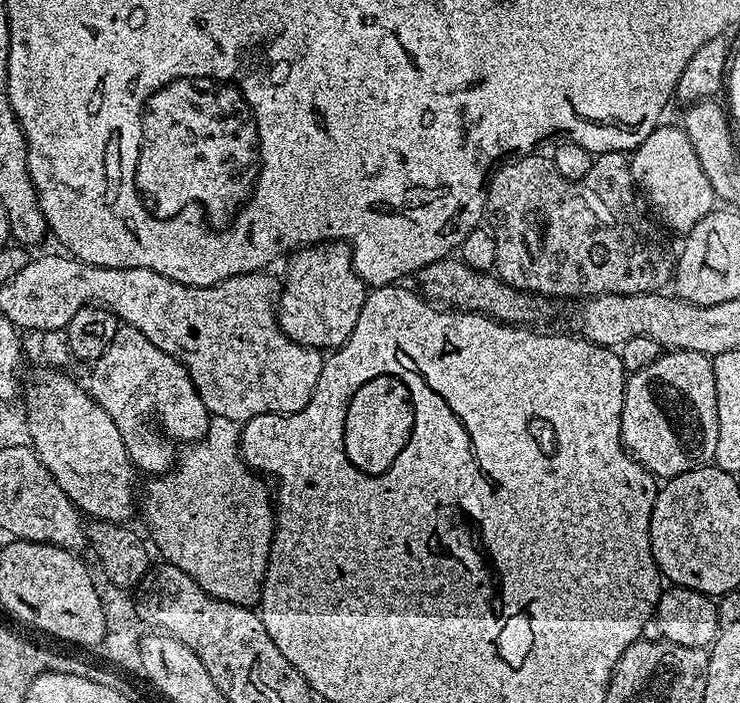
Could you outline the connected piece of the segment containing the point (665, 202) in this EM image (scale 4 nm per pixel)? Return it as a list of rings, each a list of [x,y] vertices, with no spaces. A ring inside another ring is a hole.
[[[657,126],[651,134],[637,146],[631,153],[630,163],[632,165],[632,183],[638,189],[639,195],[648,199],[648,204],[660,215],[660,220],[668,228],[673,228],[679,234],[686,234],[693,226],[701,220],[708,212],[713,211],[714,202],[718,197],[710,182],[703,173],[702,165],[698,162],[698,155],[694,154],[694,148],[690,144],[690,138],[684,133],[680,126],[675,128],[664,128]]]

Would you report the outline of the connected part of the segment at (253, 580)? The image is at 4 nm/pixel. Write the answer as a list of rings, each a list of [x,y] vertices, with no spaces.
[[[212,416],[202,439],[189,443],[165,476],[152,480],[142,492],[142,516],[152,531],[152,540],[169,564],[178,566],[202,590],[214,598],[252,606],[259,601],[260,588],[272,554],[272,538],[276,535],[274,496],[264,483],[263,475],[251,471],[240,454],[241,425],[234,420]]]

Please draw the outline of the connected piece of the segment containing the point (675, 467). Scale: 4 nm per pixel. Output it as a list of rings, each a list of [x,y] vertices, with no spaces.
[[[675,350],[665,351],[650,366],[631,373],[627,377],[624,386],[624,401],[622,402],[622,418],[620,419],[620,441],[623,442],[629,456],[644,467],[649,474],[667,482],[673,476],[686,474],[695,468],[703,468],[712,460],[714,445],[718,442],[718,396],[714,394],[714,370],[712,369],[712,357],[703,356],[700,352],[678,352]]]

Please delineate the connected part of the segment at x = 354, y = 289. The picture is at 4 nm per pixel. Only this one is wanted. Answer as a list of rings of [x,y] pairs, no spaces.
[[[343,242],[313,244],[291,253],[289,260],[276,306],[280,328],[304,348],[340,348],[350,338],[358,314],[362,314],[366,295],[364,281],[352,269],[351,249]]]

